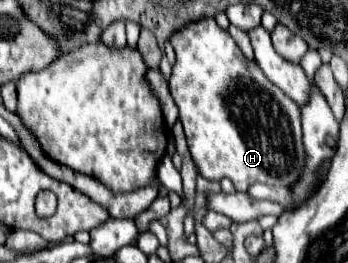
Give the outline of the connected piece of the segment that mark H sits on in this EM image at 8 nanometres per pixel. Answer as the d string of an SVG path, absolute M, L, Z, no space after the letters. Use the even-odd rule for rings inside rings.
M204 17L192 21L180 27L170 41L176 51L176 63L168 83L180 109L180 121L184 125L188 149L196 163L198 175L210 181L228 177L236 185L236 191L248 191L248 187L254 183L266 183L272 187L292 185L300 177L304 165L300 107L292 103L292 99L288 99L288 95L284 95L276 85L272 85L254 61L248 61L242 55L230 33L220 29L214 19ZM246 99L252 99L250 103L254 103L254 107L244 107Z

